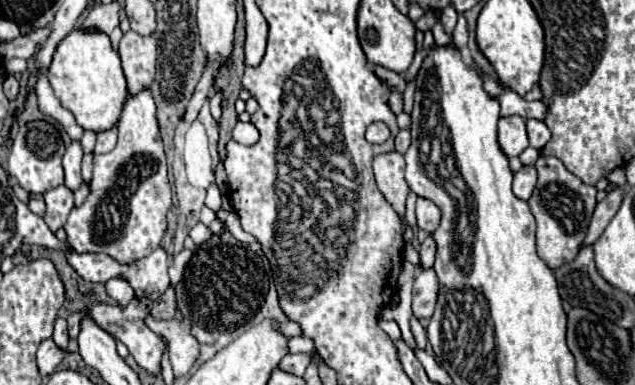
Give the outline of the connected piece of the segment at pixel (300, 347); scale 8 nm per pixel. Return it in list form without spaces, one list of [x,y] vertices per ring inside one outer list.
[[[301,335],[301,337],[293,337],[289,341],[289,351],[291,353],[313,353],[315,351],[315,343],[313,339]]]

